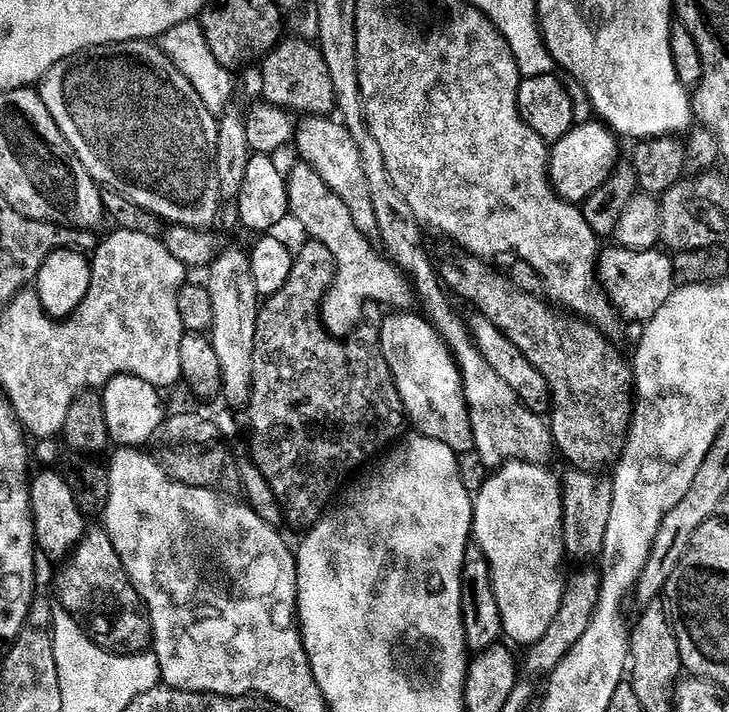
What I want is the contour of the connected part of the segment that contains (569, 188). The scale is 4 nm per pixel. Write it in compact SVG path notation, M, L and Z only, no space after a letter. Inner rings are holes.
M577 123L562 139L555 141L550 152L550 180L563 200L583 205L589 196L602 187L617 171L616 159L620 148L615 144L614 133L603 123Z

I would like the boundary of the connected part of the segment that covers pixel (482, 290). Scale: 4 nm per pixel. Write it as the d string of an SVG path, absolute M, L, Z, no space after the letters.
M456 250L453 256L446 257L440 266L438 264L438 272L443 283L456 296L458 294L474 304L475 311L490 320L545 376L551 388L550 429L559 455L561 452L576 470L600 470L596 468L615 465L623 457L634 415L633 365L620 357L619 350L608 341L611 339L595 325L579 318L568 321L569 317L547 299L539 296L539 300L534 293L519 288L506 273L488 264L491 263L470 252Z

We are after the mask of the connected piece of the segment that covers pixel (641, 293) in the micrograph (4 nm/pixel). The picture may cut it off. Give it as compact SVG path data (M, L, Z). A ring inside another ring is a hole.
M619 246L606 247L599 253L599 261L596 265L596 275L598 284L605 295L608 296L609 302L616 309L621 317L628 320L640 320L647 322L654 318L658 310L662 309L666 300L670 298L674 291L674 277L672 274L672 256L666 254L663 256L660 250L636 251L634 249L623 248Z

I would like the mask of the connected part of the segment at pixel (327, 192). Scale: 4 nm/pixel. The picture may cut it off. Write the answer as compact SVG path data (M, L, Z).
M297 161L287 173L289 213L304 228L313 241L328 248L335 260L336 274L321 309L321 320L326 331L337 339L349 337L360 320L362 302L370 300L386 306L413 305L414 290L409 281L400 280L403 275L391 260L380 256L372 241L353 222L345 202L323 182L308 164Z

